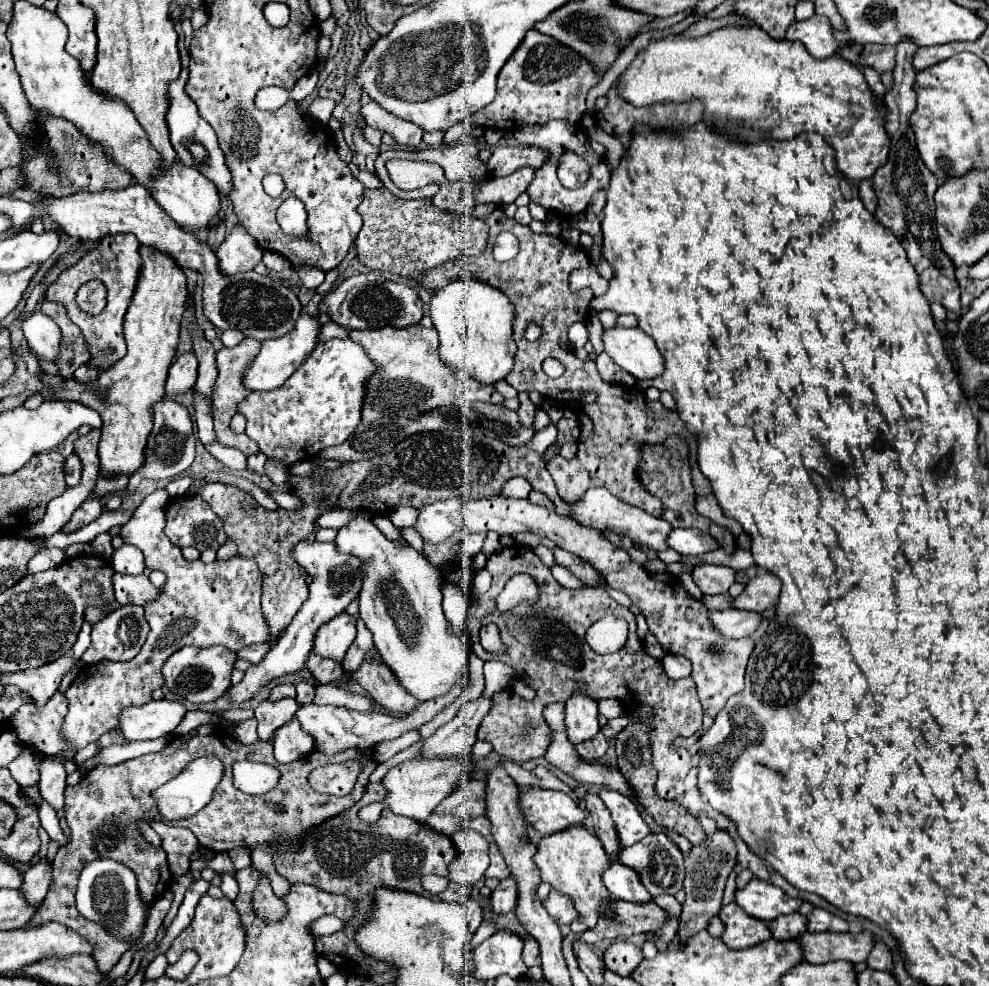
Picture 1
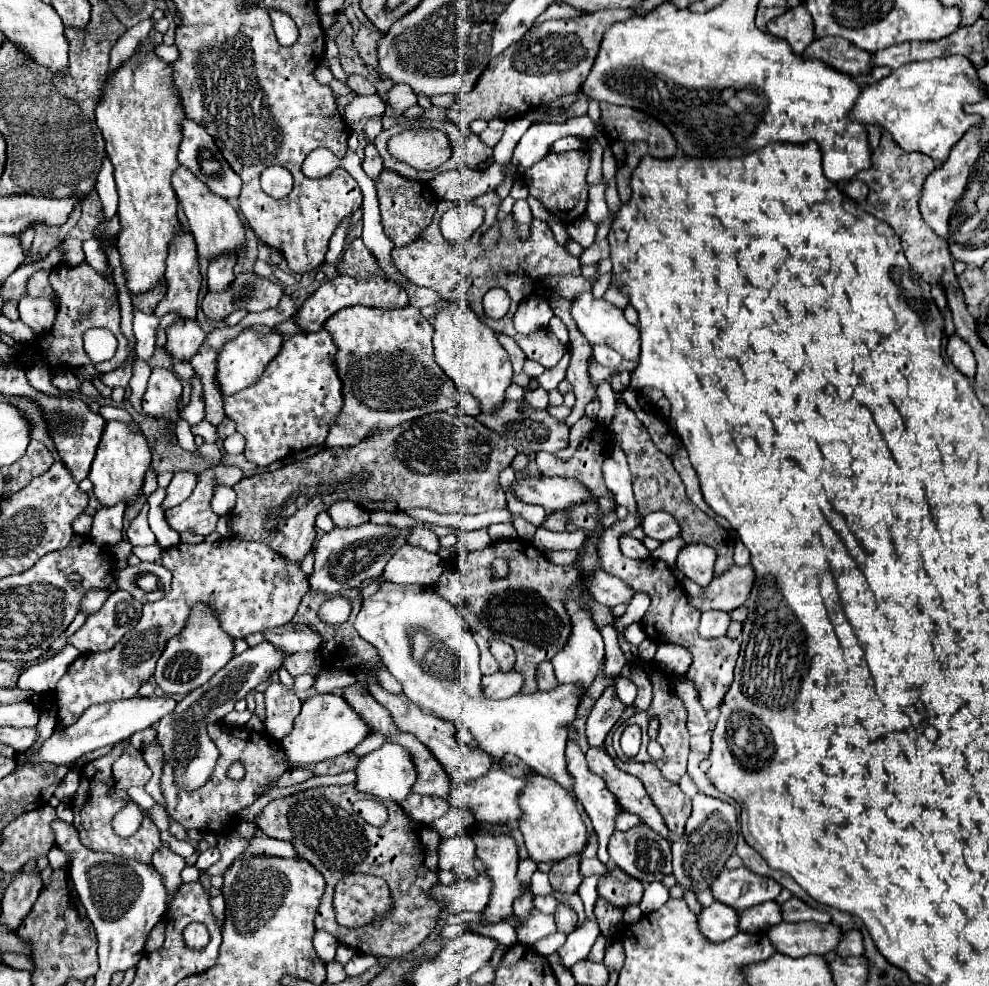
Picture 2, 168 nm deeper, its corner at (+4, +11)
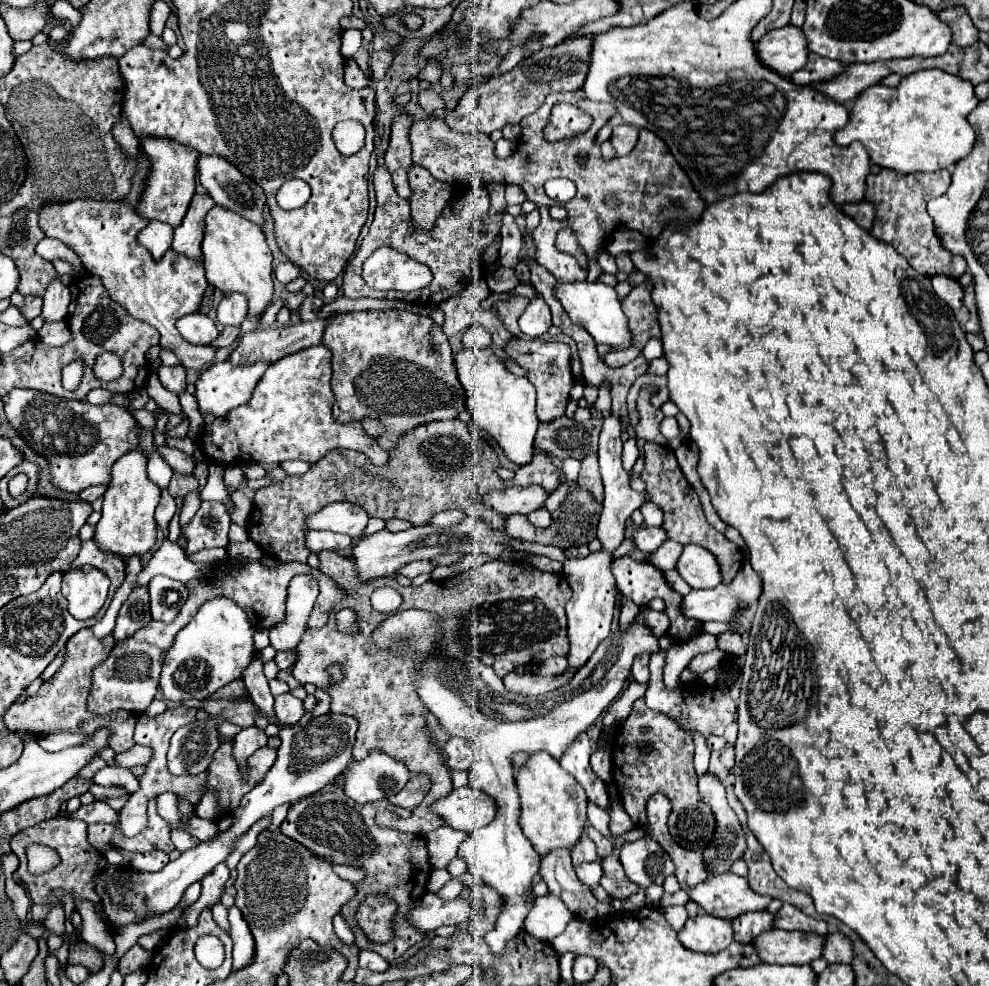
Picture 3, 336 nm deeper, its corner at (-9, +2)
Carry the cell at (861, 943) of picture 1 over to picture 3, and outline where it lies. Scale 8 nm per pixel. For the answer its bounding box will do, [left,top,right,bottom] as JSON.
[754,931,824,965]

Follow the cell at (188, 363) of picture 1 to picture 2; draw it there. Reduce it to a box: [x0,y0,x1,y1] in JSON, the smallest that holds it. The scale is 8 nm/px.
[167,318,205,362]

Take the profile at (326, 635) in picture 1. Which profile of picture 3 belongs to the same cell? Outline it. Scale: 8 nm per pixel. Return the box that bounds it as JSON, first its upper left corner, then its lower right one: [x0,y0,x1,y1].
[274,651,296,671]

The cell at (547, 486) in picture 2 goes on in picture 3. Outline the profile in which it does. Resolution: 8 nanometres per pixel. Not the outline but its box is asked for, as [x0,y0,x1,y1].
[482,487,548,515]

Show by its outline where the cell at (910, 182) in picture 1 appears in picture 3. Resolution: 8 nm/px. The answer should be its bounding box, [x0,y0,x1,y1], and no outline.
[864,169,958,275]

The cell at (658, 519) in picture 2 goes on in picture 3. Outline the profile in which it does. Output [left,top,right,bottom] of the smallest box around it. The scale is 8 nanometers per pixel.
[630,527,668,555]

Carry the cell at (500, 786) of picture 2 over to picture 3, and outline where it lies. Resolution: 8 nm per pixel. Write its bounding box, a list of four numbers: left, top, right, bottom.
[430,787,496,831]

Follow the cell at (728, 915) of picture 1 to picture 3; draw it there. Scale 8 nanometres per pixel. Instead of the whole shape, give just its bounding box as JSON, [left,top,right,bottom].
[678,913,734,953]

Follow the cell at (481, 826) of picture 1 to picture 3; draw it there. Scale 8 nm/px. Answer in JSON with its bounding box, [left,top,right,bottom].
[424,827,468,869]

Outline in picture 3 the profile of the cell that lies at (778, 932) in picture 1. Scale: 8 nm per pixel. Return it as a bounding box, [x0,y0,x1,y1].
[732,911,772,943]

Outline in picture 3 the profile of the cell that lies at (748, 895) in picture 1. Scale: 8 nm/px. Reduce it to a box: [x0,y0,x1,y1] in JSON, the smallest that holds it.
[688,871,772,919]

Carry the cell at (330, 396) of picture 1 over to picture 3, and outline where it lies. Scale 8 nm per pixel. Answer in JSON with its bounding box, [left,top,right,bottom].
[198,345,388,467]

